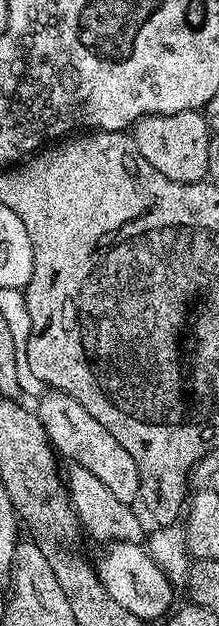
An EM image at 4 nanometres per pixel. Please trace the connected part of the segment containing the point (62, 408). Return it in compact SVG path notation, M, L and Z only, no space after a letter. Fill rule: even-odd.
M54 389L46 390L45 393L35 406L35 413L49 442L53 444L54 452L61 457L66 455L73 459L69 461L76 466L95 473L95 477L99 477L99 481L103 481L103 485L107 485L107 489L111 489L119 501L136 504L141 493L141 478L131 453L127 453L127 449L123 449L123 445L119 445L119 441L115 441L115 437L111 437L111 433L107 433L107 429L103 429L95 417L91 417L91 413L87 413L87 409L75 401L75 397Z

